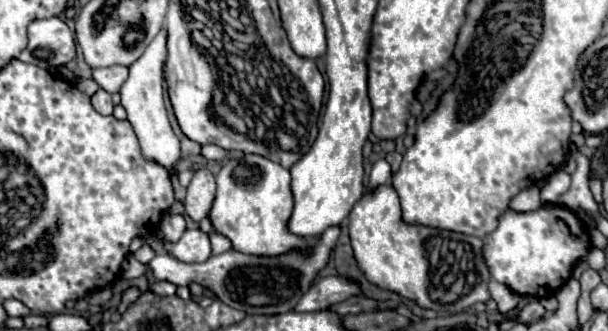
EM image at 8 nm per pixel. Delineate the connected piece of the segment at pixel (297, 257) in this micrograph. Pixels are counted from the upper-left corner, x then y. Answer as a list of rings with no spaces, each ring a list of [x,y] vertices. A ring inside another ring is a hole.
[[[340,227],[326,229],[320,241],[314,243],[314,257],[310,257],[306,251],[288,251],[278,257],[258,257],[230,249],[222,255],[210,255],[204,263],[182,263],[168,253],[156,253],[154,259],[150,259],[146,265],[160,281],[170,281],[174,285],[190,285],[196,281],[202,287],[214,291],[214,295],[226,305],[248,315],[276,315],[292,311],[302,295],[312,287],[314,277],[318,277],[318,273],[328,265],[328,255],[338,235]]]

